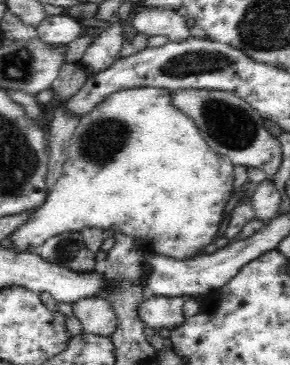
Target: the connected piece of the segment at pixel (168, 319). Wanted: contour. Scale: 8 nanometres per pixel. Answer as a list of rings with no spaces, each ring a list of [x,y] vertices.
[[[148,295],[139,305],[141,320],[148,329],[176,329],[186,319],[182,305],[187,298]]]

